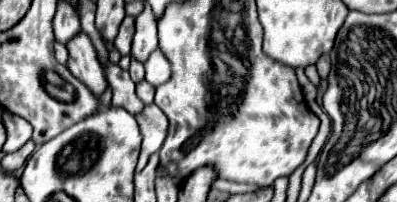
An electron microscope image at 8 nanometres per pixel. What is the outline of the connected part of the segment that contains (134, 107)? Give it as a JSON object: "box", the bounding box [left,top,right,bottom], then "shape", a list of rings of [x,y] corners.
{"box":[106,63,144,115],"shape":[[[108,63],[106,77],[108,77],[108,83],[114,91],[112,107],[122,107],[130,115],[140,115],[144,111],[144,103],[138,99],[138,95],[134,91],[134,81],[130,79],[130,73],[122,71],[118,65]]]}

